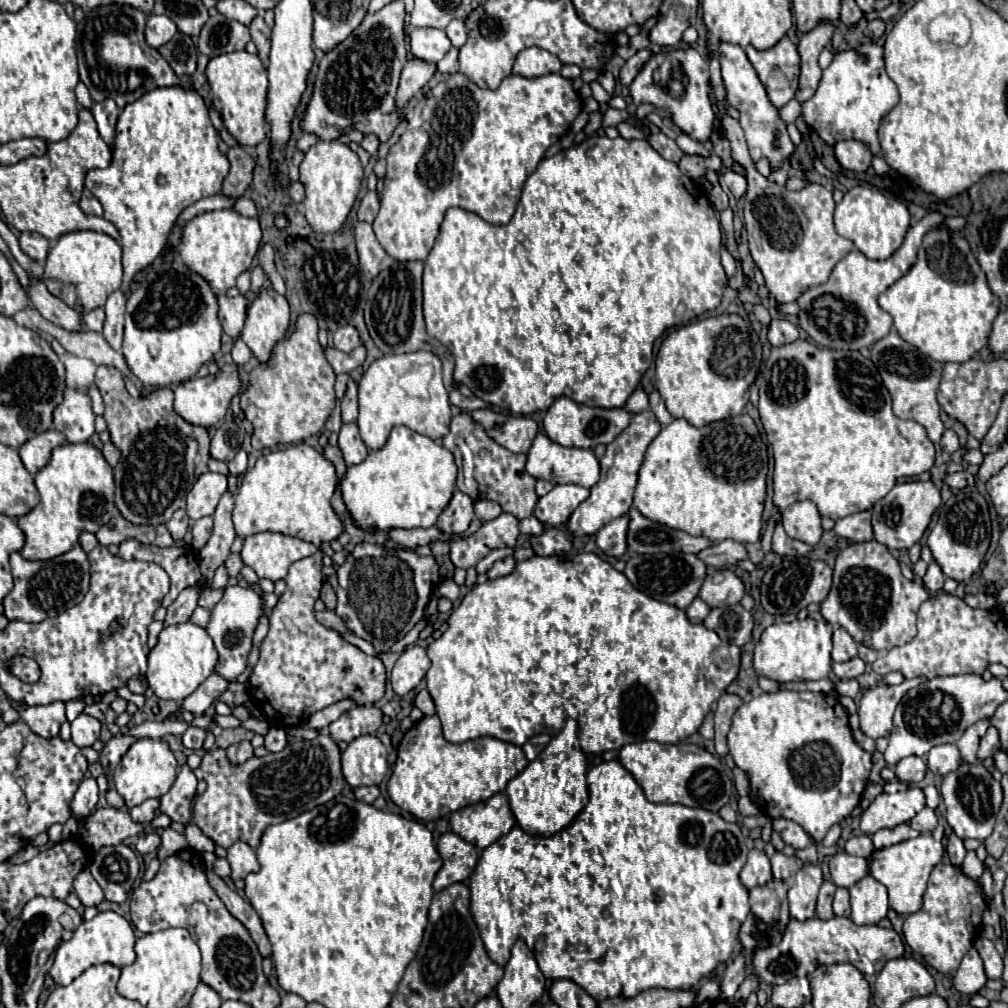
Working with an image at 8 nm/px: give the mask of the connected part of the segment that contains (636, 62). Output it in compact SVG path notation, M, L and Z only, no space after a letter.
M639 50L635 56L631 56L631 58L623 64L623 68L621 68L619 82L621 82L623 86L629 86L629 84L635 80L635 76L639 74L639 70L643 68L643 64L649 60L649 56L651 56L649 50Z

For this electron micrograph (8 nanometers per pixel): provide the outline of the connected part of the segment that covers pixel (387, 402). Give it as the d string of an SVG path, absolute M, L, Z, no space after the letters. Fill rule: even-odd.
M433 352L393 354L375 360L359 380L359 430L367 448L381 448L393 426L407 426L433 440L449 432L451 404L441 378L441 360Z

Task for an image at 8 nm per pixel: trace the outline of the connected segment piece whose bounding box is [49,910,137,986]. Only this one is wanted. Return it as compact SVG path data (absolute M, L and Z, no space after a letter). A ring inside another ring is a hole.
M109 910L109 912L99 912L93 920L83 920L81 926L73 932L73 938L67 942L61 942L57 948L57 956L53 962L53 968L49 970L49 974L53 976L53 980L61 986L71 984L77 976L81 976L89 966L95 964L113 964L117 968L123 968L127 964L135 962L135 932L131 928L131 924L119 916L117 912Z

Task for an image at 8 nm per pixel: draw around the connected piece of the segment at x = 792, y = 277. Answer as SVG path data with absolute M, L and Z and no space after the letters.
M709 60L711 68L711 84L715 90L717 106L723 114L723 130L725 136L731 142L731 158L741 164L745 170L745 178L749 182L747 194L745 194L745 226L749 234L749 250L755 260L755 264L761 268L765 276L765 286L769 288L771 296L785 304L795 302L807 288L819 286L827 282L833 266L847 256L855 244L843 236L837 234L833 224L833 192L827 190L821 184L807 184L803 190L789 192L787 188L769 182L765 176L761 176L755 168L755 162L751 160L747 152L747 144L743 138L743 130L737 120L729 118L725 114L725 90L721 84L721 70L719 60Z

